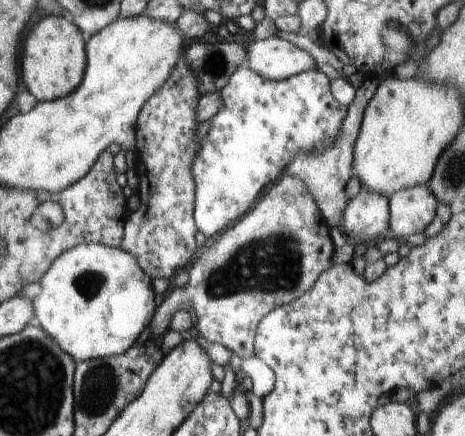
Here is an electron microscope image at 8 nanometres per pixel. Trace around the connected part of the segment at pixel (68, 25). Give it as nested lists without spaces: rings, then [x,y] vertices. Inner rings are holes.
[[[45,16],[29,30],[21,68],[27,90],[39,102],[69,96],[81,84],[87,66],[86,44],[81,33],[73,21],[69,22],[59,16]]]

